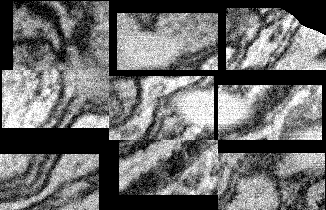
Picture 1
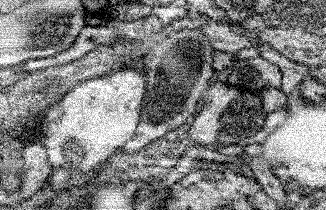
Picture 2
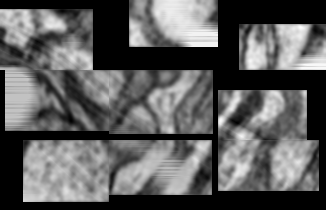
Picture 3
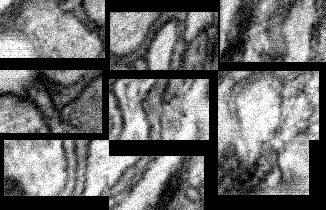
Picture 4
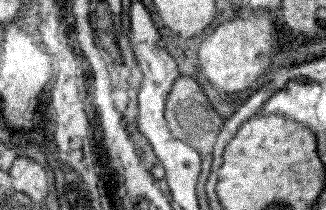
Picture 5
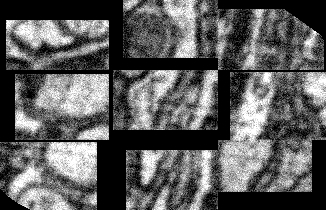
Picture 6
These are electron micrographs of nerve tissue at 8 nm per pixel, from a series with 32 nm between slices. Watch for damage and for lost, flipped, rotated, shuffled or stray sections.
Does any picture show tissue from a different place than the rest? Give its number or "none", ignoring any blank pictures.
2

